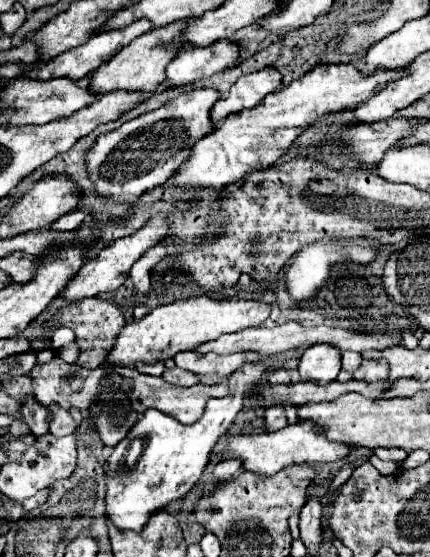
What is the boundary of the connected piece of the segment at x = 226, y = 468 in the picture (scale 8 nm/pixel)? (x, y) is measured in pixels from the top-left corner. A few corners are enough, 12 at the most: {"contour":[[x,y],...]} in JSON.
{"contour":[[240,460],[218,462],[212,470],[214,484],[230,478]]}

